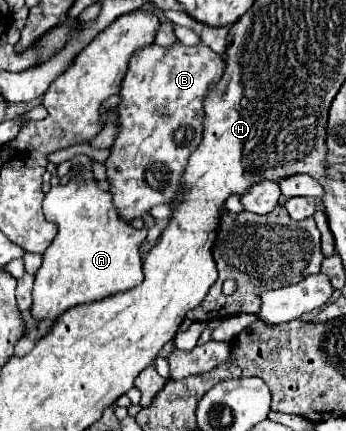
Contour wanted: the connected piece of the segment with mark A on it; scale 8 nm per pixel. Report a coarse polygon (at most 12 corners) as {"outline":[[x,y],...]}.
{"outline":[[92,179],[56,185],[30,311],[70,307],[134,289],[138,247],[157,223],[126,225]]}

